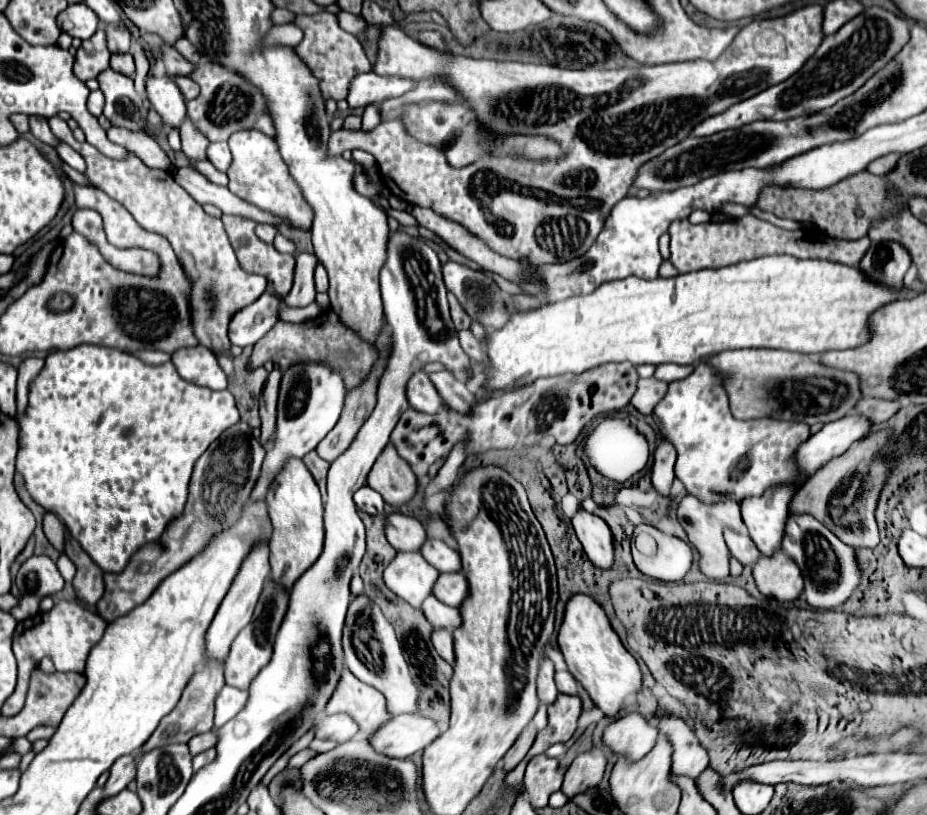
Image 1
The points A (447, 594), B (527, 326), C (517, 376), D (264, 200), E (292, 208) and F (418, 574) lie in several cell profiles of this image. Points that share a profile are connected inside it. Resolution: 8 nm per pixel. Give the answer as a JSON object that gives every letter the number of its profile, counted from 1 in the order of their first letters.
{"A":1,"B":2,"C":2,"D":3,"E":3,"F":4}

